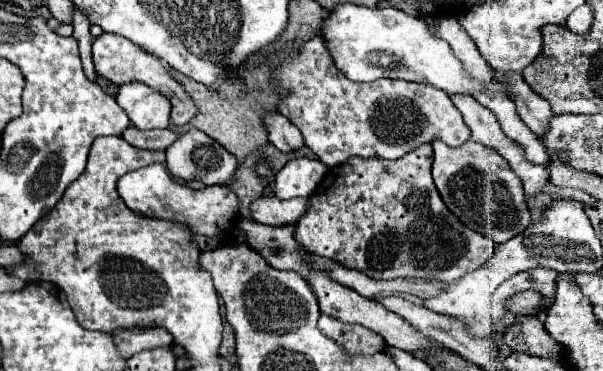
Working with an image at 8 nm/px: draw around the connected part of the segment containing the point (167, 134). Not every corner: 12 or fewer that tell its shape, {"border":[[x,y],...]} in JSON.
{"border":[[126,129],[130,145],[148,151],[164,151],[176,141],[170,129]]}

